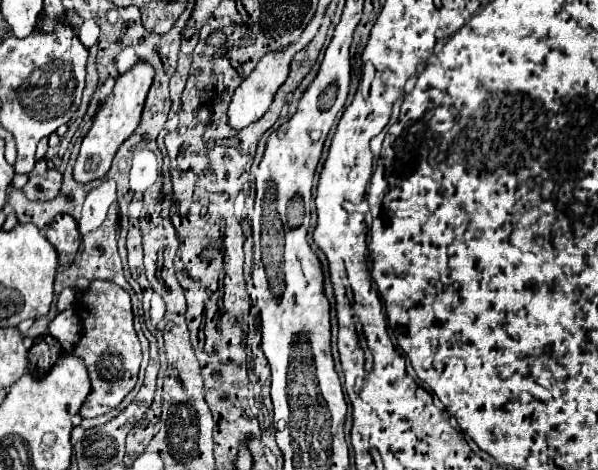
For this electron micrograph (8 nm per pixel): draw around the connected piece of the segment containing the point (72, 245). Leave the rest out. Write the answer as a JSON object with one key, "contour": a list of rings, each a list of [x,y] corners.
{"contour":[[[67,213],[57,215],[49,225],[47,225],[47,239],[53,243],[53,247],[59,253],[59,263],[69,265],[73,263],[79,245],[81,245],[81,233],[77,229],[77,223],[73,217]]]}

